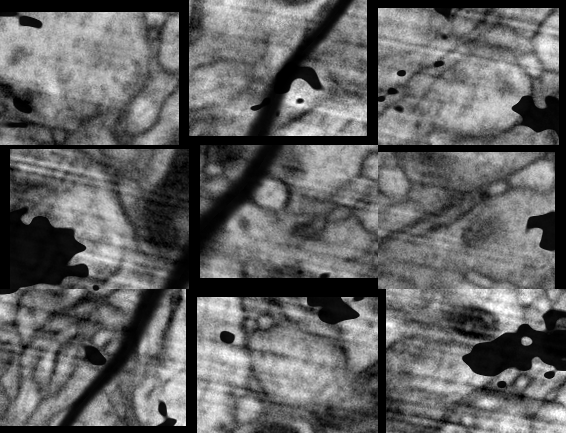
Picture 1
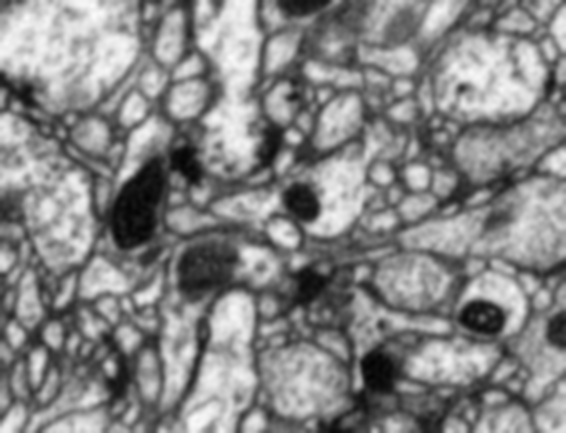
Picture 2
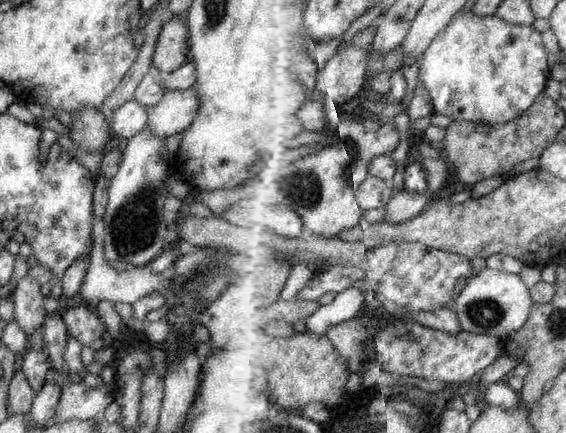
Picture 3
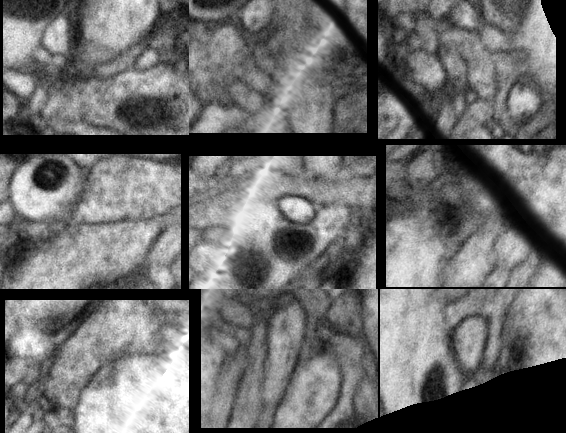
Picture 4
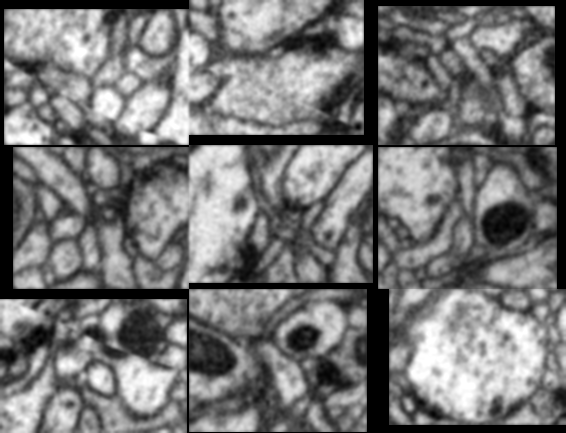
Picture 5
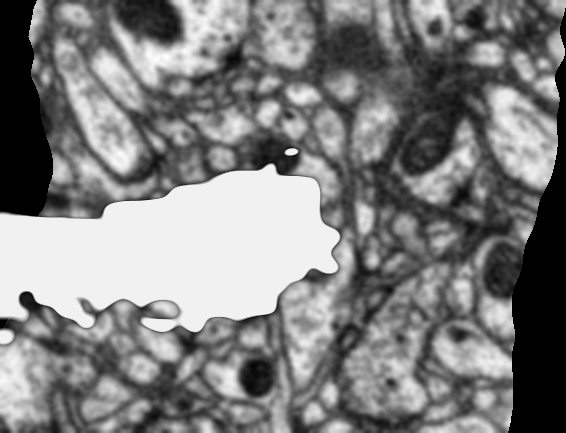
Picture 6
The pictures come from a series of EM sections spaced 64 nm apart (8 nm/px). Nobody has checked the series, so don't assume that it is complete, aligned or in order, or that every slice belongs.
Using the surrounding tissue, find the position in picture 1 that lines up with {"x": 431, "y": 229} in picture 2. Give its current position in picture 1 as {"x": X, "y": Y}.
{"x": 408, "y": 242}

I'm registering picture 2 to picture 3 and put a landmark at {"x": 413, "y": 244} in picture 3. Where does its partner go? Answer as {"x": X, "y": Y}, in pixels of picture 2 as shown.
{"x": 414, "y": 250}

